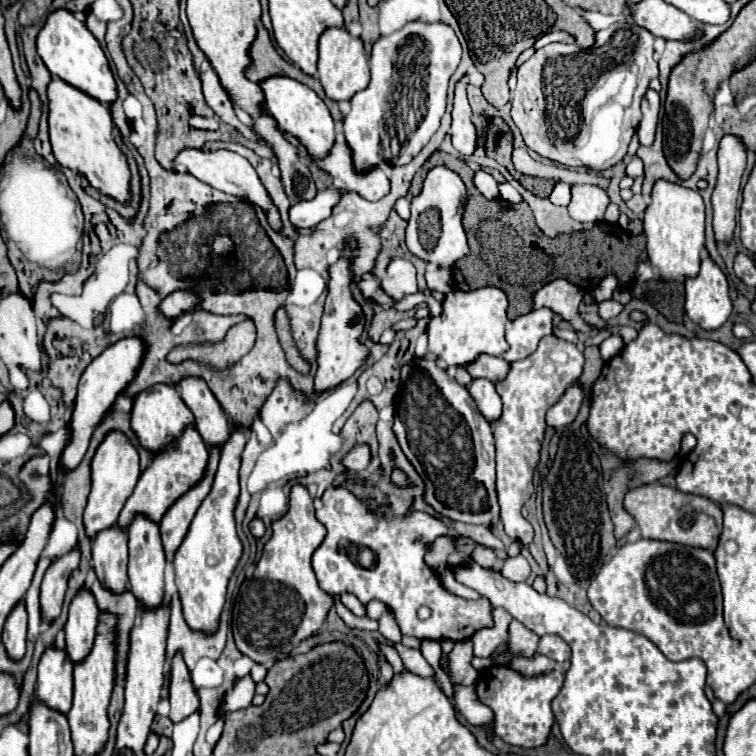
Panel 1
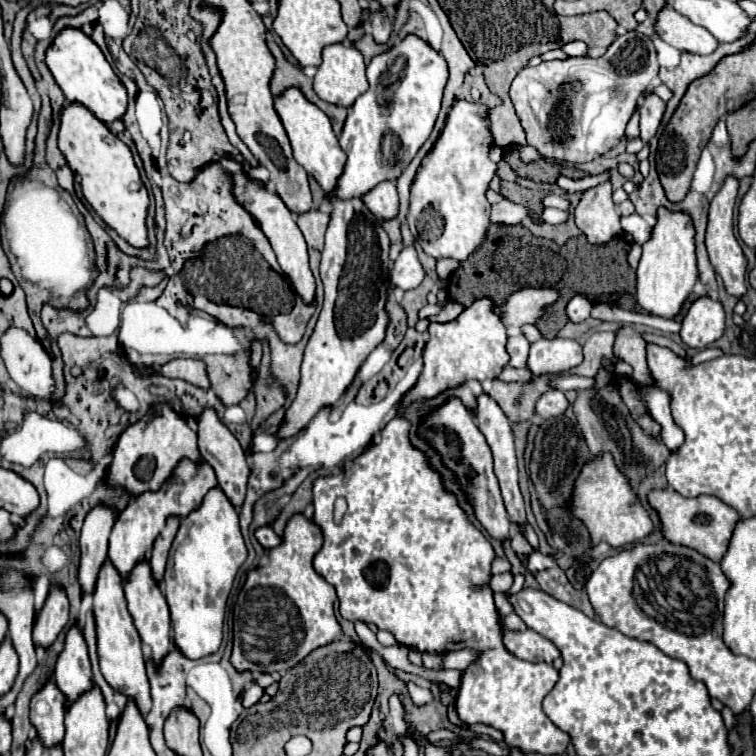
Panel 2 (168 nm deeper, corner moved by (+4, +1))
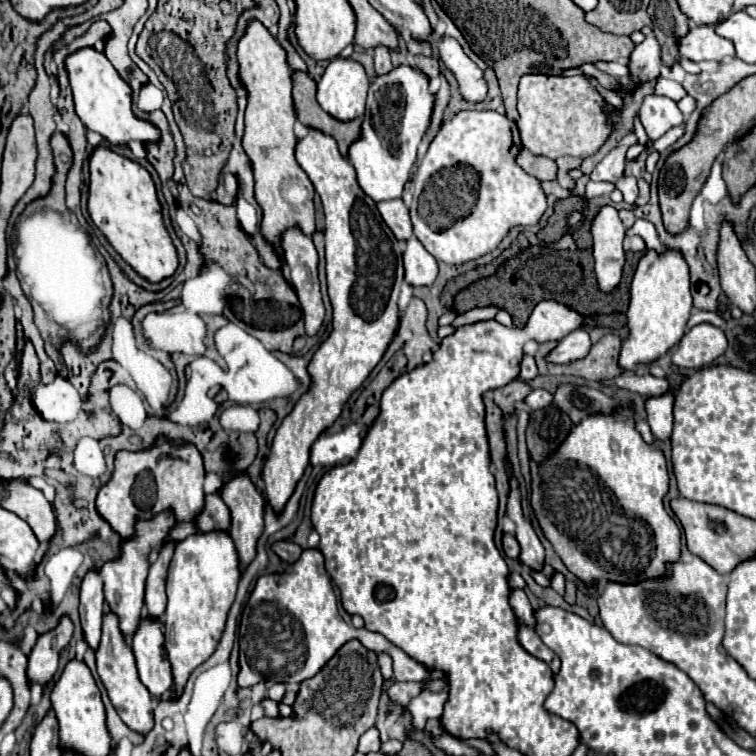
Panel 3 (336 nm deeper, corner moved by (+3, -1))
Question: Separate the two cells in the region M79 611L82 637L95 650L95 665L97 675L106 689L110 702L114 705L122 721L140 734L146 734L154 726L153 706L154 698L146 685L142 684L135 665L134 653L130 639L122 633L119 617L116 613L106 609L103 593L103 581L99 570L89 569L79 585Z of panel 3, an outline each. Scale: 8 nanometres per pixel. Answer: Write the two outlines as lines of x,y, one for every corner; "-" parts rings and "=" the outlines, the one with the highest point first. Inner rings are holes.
89,569
79,585
79,611
82,637
95,650
101,639
103,613
106,610
103,581
99,570
=
106,609
102,617
101,639
95,649
95,665
97,675
106,689
110,702
114,705
122,721
140,734
146,734
154,726
153,706
154,698
146,685
142,684
135,665
134,653
131,649
130,639
122,633
119,617
116,613

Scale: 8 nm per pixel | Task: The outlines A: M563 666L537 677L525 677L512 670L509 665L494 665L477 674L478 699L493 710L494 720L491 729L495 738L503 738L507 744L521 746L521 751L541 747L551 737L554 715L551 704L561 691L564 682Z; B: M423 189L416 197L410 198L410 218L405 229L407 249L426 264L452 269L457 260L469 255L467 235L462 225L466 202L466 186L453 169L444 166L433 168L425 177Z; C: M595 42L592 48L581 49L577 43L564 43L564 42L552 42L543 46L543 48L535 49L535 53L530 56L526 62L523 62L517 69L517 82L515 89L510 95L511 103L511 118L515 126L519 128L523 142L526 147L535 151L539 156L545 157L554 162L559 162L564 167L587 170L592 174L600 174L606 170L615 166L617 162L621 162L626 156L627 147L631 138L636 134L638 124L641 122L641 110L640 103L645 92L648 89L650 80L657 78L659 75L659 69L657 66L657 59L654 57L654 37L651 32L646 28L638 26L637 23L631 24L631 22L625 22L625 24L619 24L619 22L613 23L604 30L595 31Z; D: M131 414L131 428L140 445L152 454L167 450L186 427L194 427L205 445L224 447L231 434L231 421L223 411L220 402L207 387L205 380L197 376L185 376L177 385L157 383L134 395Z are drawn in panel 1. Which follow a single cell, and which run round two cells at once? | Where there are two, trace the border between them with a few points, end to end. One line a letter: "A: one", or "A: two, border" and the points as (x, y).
A: one
B: one
C: one
D: two, border (176, 385), (182, 401), (192, 413), (194, 426)

